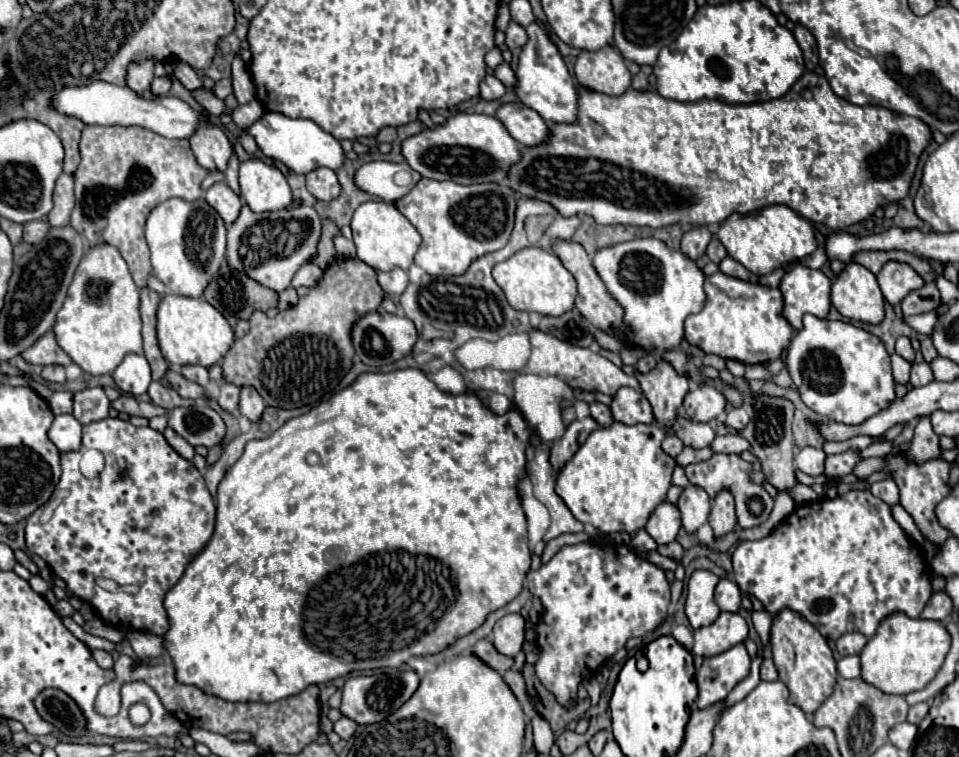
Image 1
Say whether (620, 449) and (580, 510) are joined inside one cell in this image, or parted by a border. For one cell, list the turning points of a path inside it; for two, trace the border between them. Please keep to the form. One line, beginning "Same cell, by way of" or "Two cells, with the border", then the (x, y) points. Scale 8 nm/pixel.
Same cell, by way of (603, 476), (580, 491)

